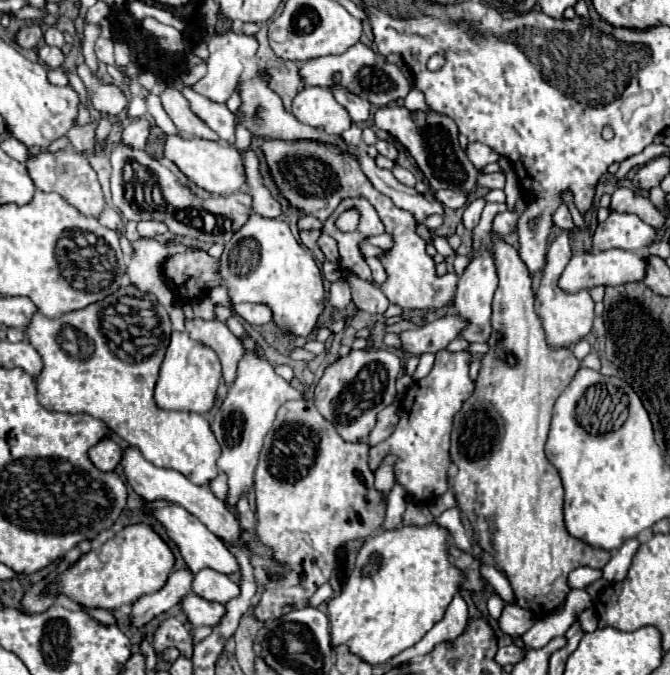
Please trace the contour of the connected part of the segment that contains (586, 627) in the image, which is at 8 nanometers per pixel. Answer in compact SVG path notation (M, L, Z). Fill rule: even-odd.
M584 610L582 612L582 630L584 632L594 632L598 628L598 620L596 614L592 610Z

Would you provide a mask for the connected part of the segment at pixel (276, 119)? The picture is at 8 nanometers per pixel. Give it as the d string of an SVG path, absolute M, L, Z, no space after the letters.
M254 76L250 80L244 80L240 84L240 94L242 94L242 104L240 104L240 112L244 116L244 124L250 128L252 134L260 136L260 138L272 138L272 140L300 140L300 138L312 138L312 140L322 140L322 142L330 142L336 144L340 150L350 150L346 146L346 142L338 136L328 136L326 132L322 132L322 128L312 128L306 126L302 122L298 122L290 112L284 110L282 100L276 92L270 92L268 88L268 76Z

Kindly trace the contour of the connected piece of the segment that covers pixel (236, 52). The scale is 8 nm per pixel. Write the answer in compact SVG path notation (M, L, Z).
M216 34L210 44L208 44L208 60L206 60L206 66L208 66L208 72L202 80L198 80L196 84L192 84L190 88L202 96L206 96L208 100L216 102L216 104L226 104L226 100L232 96L238 80L240 80L240 74L244 70L244 64L248 60L254 58L258 50L258 42L254 40L254 36L244 36L244 34Z

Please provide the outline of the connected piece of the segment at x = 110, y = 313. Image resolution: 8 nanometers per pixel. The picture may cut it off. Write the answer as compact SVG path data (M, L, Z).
M132 284L120 286L114 294L88 304L86 308L66 312L60 318L46 318L44 314L36 312L24 332L36 352L42 356L42 370L34 382L38 402L44 408L68 414L86 412L90 416L98 416L124 442L136 446L148 462L160 468L178 470L194 484L206 486L208 480L218 476L216 460L220 456L220 448L206 418L196 412L160 410L154 404L155 384L172 334L168 312L154 294L142 292Z

